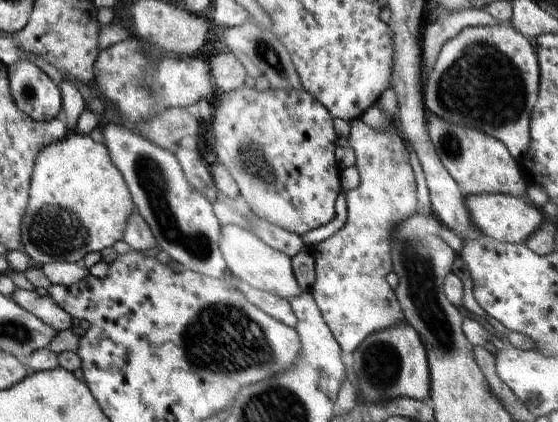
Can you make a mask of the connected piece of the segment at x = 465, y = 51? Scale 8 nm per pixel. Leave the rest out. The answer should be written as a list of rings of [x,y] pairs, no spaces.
[[[498,23],[498,25],[490,25],[486,27],[476,26],[467,27],[459,31],[452,39],[442,42],[440,53],[438,54],[437,60],[433,65],[432,71],[428,74],[426,79],[426,87],[423,89],[423,102],[426,111],[431,111],[434,115],[442,118],[451,124],[459,126],[466,126],[475,130],[480,130],[497,140],[500,140],[506,149],[510,152],[510,155],[516,159],[517,162],[526,153],[528,146],[530,145],[530,120],[531,113],[534,109],[536,100],[539,94],[539,79],[540,79],[540,66],[537,58],[537,52],[533,48],[533,45],[528,41],[527,37],[524,37],[518,30],[515,30],[509,23]]]

